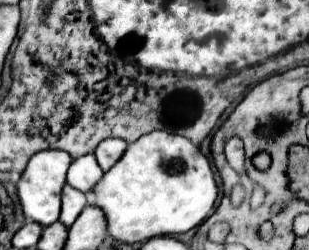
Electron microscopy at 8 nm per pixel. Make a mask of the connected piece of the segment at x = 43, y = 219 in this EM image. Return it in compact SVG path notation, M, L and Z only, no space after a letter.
M42 151L42 153L36 153L28 161L20 181L16 183L16 191L18 191L16 195L18 195L22 213L28 223L34 221L42 227L48 227L54 221L58 221L58 217L60 217L60 191L66 183L66 171L68 171L70 163L72 163L72 157L66 151Z

